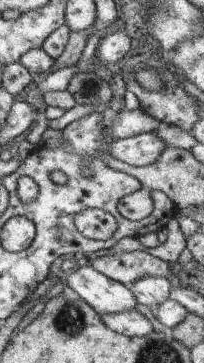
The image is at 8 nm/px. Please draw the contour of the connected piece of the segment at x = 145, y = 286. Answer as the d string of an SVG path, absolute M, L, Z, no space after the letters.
M146 276L134 282L129 288L135 295L137 303L154 311L170 298L171 289L176 283L168 277Z

